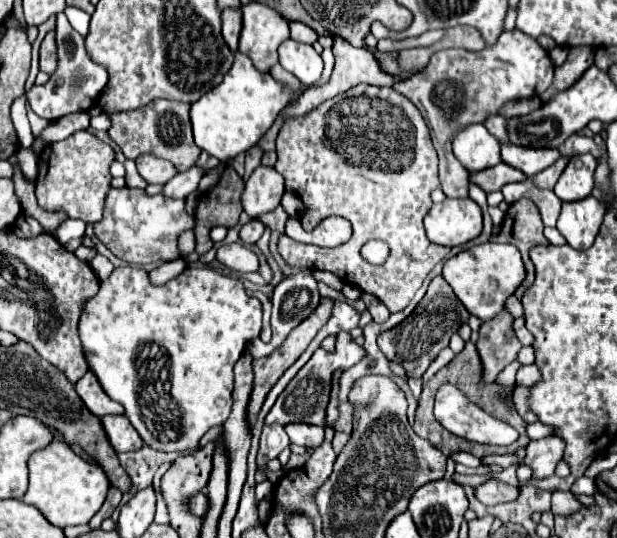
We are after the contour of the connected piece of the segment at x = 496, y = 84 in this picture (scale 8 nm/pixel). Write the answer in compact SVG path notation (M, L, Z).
M508 30L500 36L494 48L480 52L466 50L440 50L432 54L424 70L412 74L406 80L396 82L392 88L404 94L422 112L436 150L446 160L446 170L440 176L440 188L448 198L468 196L468 172L452 154L452 140L466 126L484 120L488 114L496 114L508 100L532 98L542 94L554 78L554 64L548 52L528 34L520 30Z

